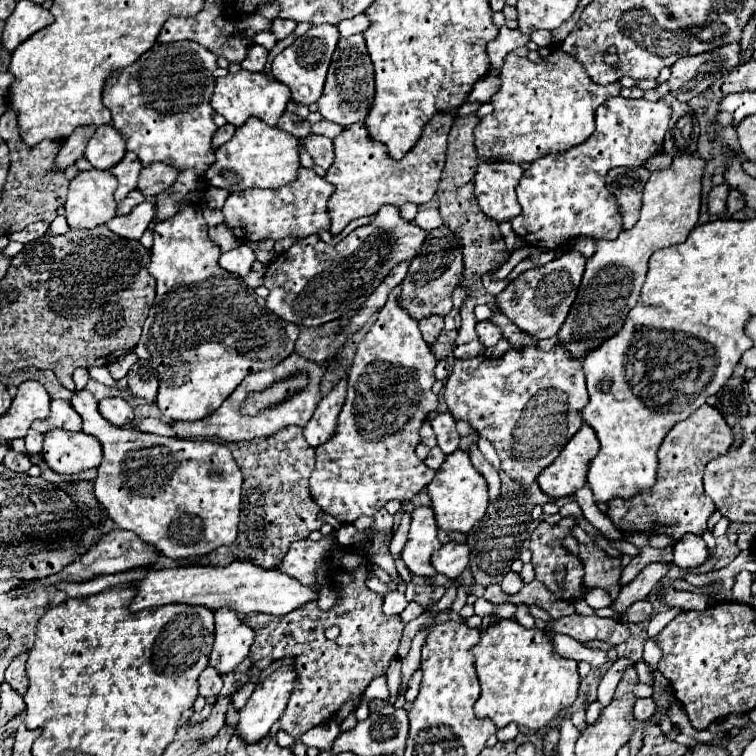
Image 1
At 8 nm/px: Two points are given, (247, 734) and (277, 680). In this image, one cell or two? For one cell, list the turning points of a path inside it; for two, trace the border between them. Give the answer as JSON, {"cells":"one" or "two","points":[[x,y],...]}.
{"cells":"one","points":[[272,694]]}

